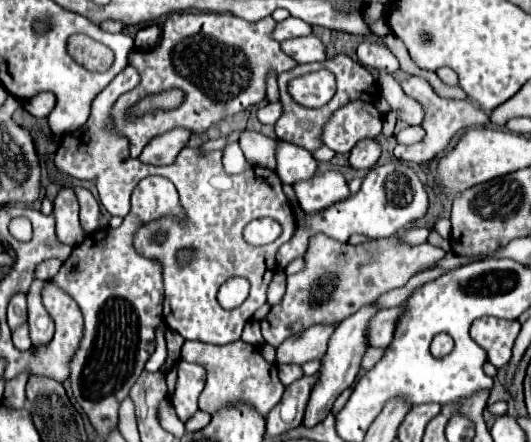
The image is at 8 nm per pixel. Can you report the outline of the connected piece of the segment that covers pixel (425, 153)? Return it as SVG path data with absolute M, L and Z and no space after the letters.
M408 76L406 80L400 82L402 90L412 96L416 102L420 102L420 106L424 106L424 120L422 120L422 128L426 132L424 140L420 140L418 144L412 146L398 146L398 150L394 150L394 156L402 162L414 162L414 164L426 164L430 160L434 160L440 152L444 152L450 144L450 140L454 138L454 134L462 128L474 128L474 126L484 126L488 124L488 114L484 114L478 106L474 106L468 100L450 100L450 98L440 98L432 86L416 76Z

